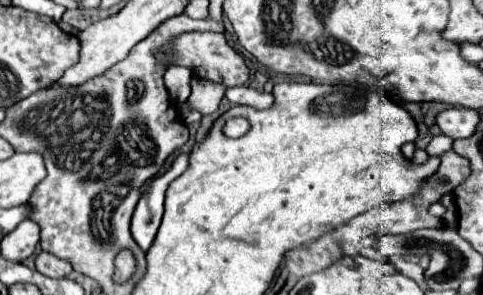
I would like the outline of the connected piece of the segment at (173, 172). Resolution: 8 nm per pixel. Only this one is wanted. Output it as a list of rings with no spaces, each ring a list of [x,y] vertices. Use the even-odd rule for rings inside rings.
[[[180,154],[166,174],[162,174],[160,178],[154,178],[150,182],[150,186],[144,190],[140,202],[134,210],[132,236],[144,252],[152,246],[154,236],[158,232],[158,226],[160,226],[160,220],[164,214],[164,192],[166,192],[168,184],[176,176],[180,176],[180,172],[184,172],[184,168],[188,168],[188,154]]]

